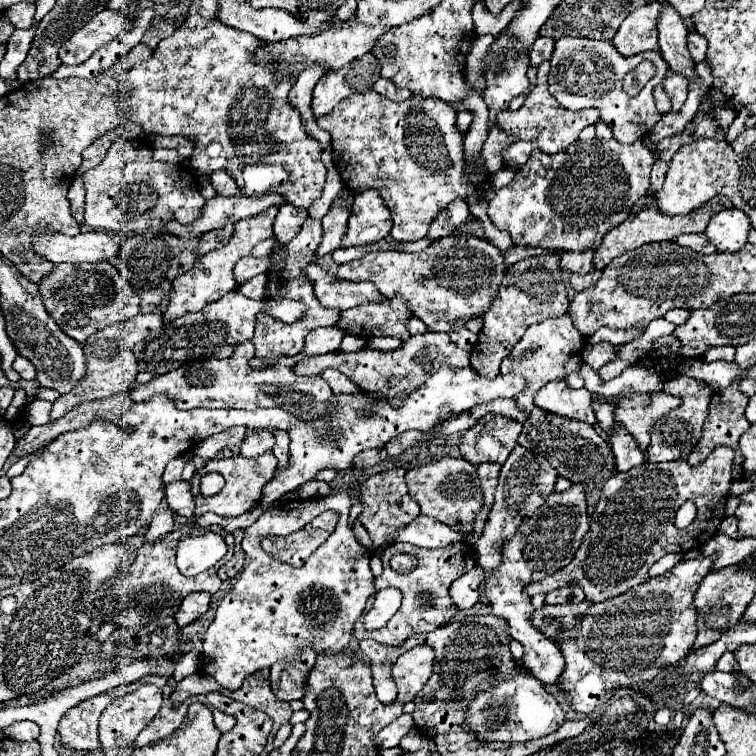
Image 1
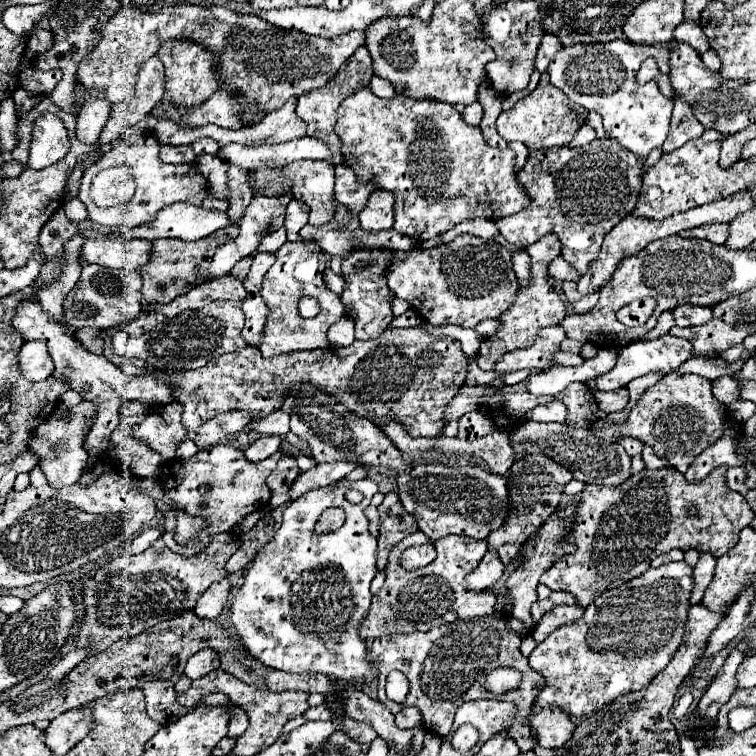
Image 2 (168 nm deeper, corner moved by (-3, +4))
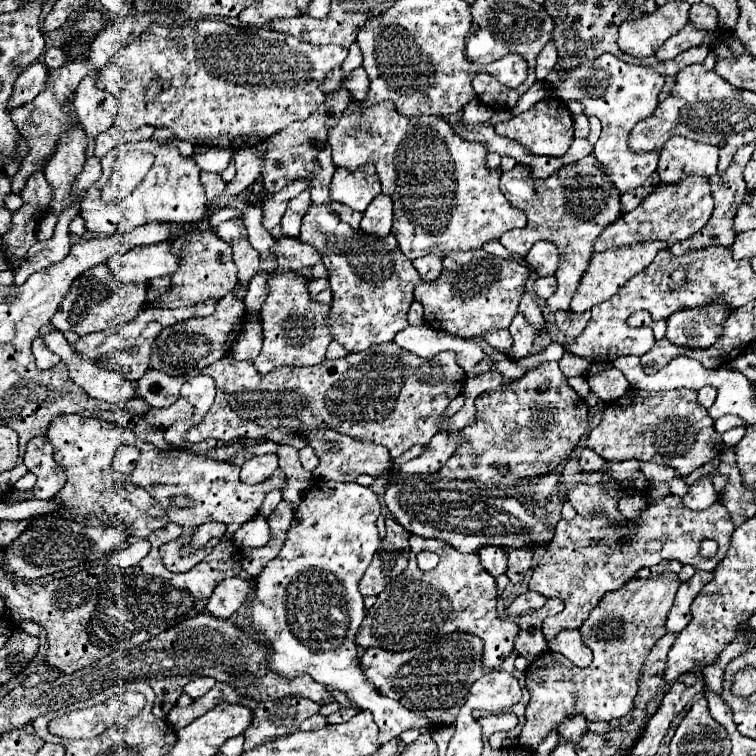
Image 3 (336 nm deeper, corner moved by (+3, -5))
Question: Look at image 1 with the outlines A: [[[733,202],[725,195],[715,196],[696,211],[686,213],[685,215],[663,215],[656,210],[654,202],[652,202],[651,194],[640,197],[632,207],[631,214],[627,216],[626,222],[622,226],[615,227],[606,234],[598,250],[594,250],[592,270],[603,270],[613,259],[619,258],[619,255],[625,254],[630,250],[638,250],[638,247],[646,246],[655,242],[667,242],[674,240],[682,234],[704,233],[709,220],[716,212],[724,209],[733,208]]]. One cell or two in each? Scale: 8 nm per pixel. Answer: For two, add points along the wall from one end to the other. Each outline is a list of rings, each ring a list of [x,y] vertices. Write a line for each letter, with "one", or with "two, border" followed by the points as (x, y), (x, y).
A: one

